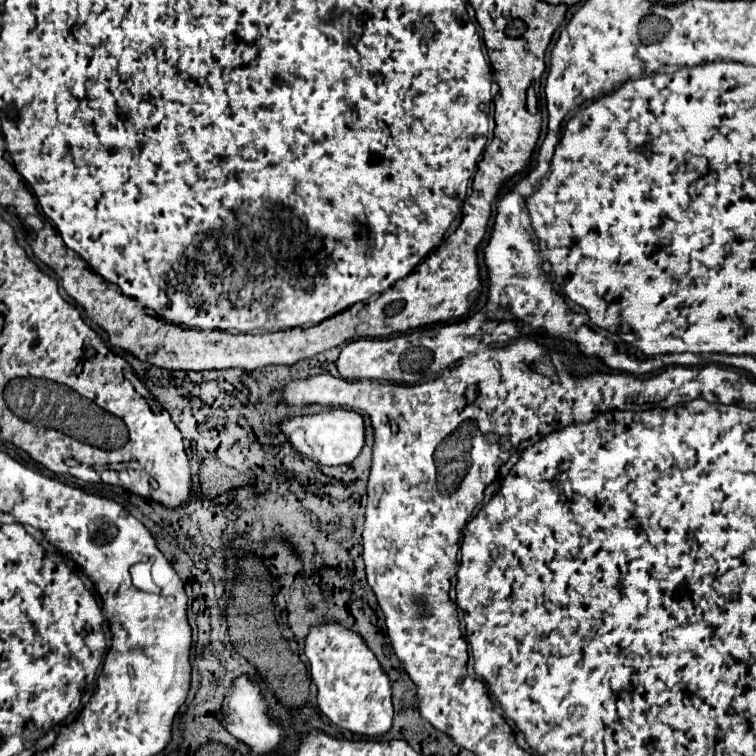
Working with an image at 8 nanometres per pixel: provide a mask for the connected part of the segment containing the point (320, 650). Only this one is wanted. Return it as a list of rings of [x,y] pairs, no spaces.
[[[336,623],[318,625],[310,629],[304,651],[310,661],[312,681],[318,687],[318,707],[332,723],[366,737],[384,735],[392,727],[390,679],[358,633]]]

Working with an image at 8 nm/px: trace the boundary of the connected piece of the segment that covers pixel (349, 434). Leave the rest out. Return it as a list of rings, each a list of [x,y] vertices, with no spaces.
[[[332,409],[318,415],[286,419],[280,427],[298,453],[322,465],[348,465],[364,447],[364,419],[360,413],[350,409]]]

